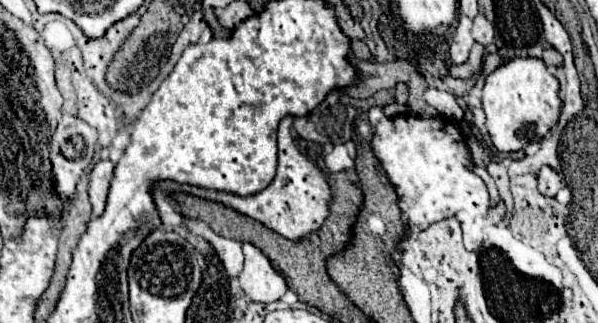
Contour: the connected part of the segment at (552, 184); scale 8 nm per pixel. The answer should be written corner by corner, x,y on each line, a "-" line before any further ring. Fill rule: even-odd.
542,167
538,171
538,191
544,197
556,197
556,193
560,191
560,187
562,187
562,183
560,183
560,177
556,175
554,169

